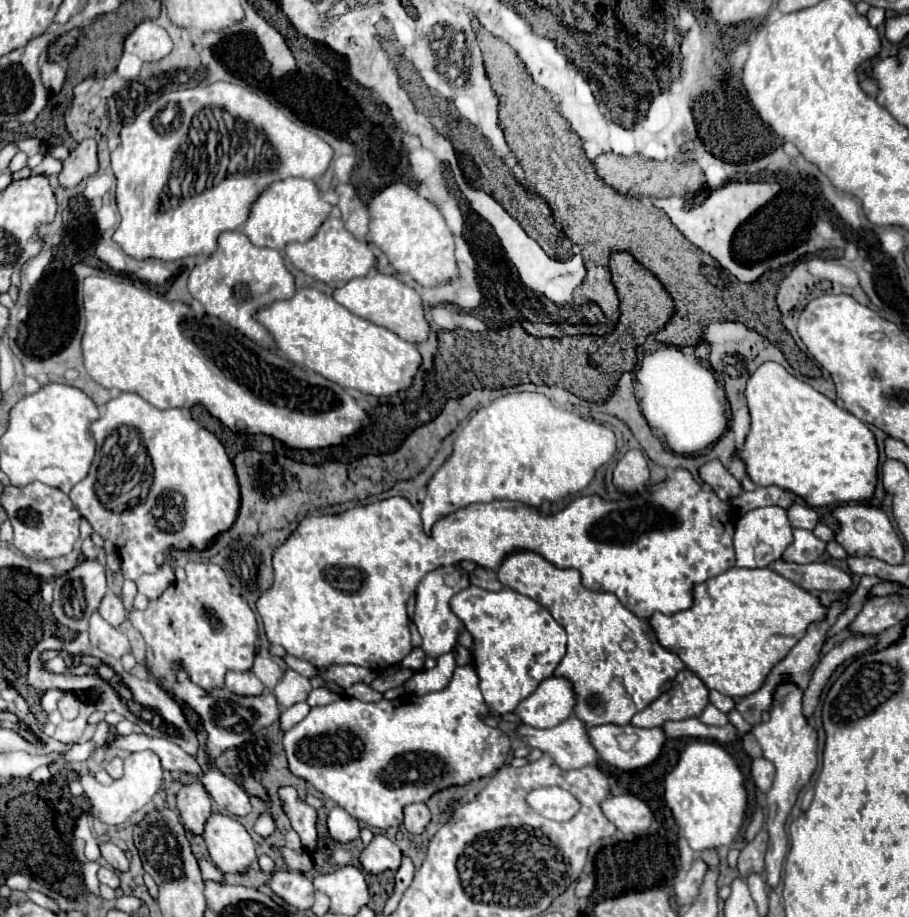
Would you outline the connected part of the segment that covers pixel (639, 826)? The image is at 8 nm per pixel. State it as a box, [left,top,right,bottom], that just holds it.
[601,795,653,835]

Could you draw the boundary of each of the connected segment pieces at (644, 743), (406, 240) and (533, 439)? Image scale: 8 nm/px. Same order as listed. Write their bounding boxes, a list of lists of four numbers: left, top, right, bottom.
[[589,725,667,771],[369,183,457,287],[421,385,615,535]]

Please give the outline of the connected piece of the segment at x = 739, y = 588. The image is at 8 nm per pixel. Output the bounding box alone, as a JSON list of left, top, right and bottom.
[649,567,827,697]

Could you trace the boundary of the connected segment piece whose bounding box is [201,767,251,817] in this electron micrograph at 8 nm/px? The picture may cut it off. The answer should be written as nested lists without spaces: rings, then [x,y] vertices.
[[[211,767],[211,771],[205,771],[205,775],[201,777],[201,783],[203,783],[205,791],[211,795],[211,799],[223,811],[227,811],[235,817],[243,817],[243,815],[251,813],[249,795],[245,795],[245,791],[241,791],[237,787],[237,783],[233,779],[229,779],[227,775],[223,775],[217,767]]]

